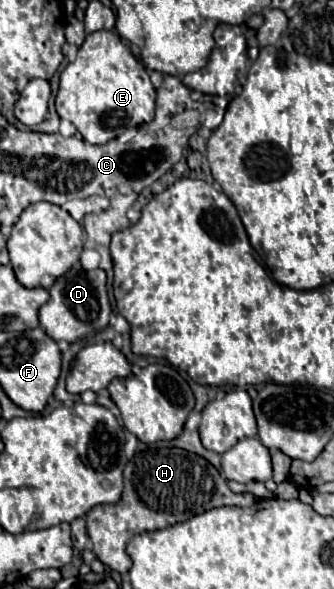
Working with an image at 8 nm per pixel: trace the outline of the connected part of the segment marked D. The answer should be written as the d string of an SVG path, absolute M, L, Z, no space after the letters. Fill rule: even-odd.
M73 267L65 275L61 275L53 287L49 289L49 301L39 309L39 325L47 335L55 341L79 341L87 335L93 335L109 325L111 303L107 303L107 287L105 287L105 271L83 271L81 267Z

